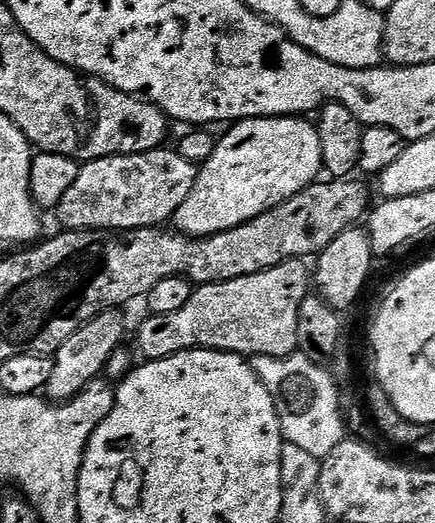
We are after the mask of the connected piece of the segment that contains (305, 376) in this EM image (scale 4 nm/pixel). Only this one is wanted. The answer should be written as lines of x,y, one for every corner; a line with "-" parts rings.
296,352
290,358
257,356
250,359
255,375
265,384
281,424
284,439
290,445
309,452
320,460
345,440
343,412
339,409
339,387
330,369
318,366

